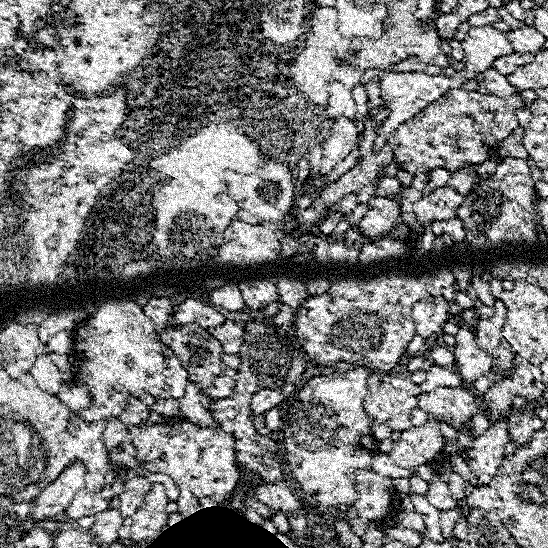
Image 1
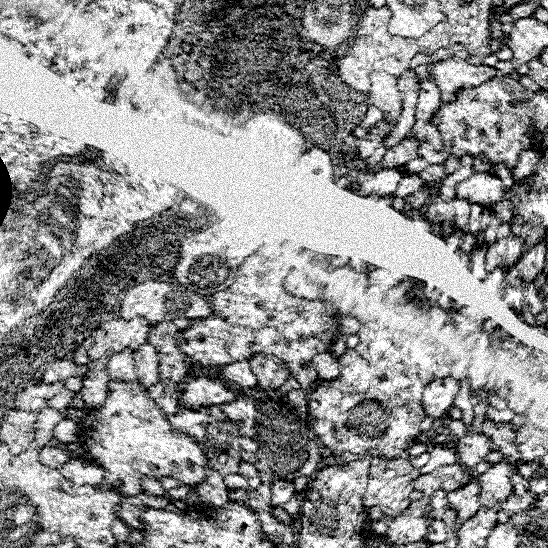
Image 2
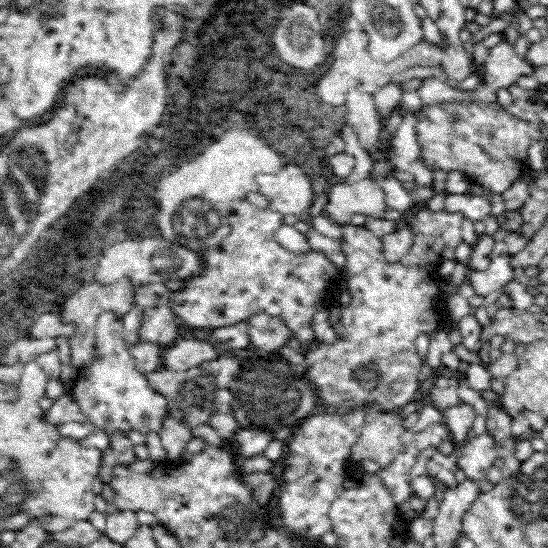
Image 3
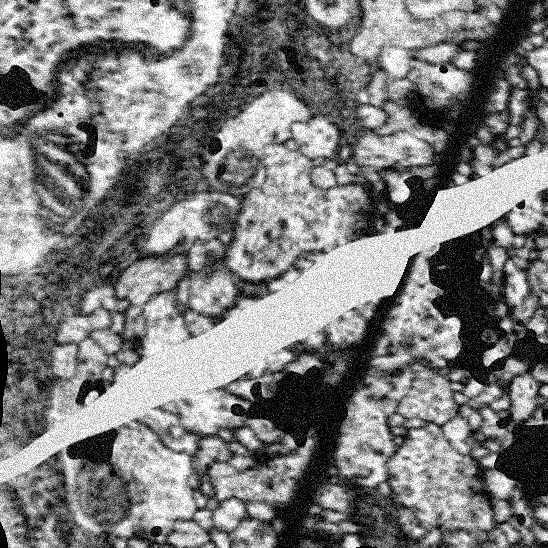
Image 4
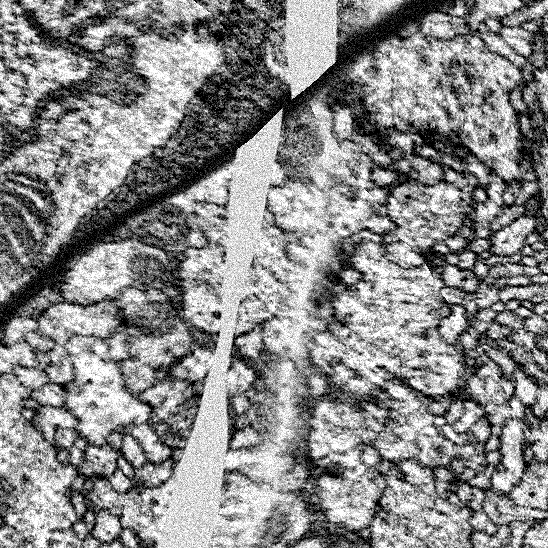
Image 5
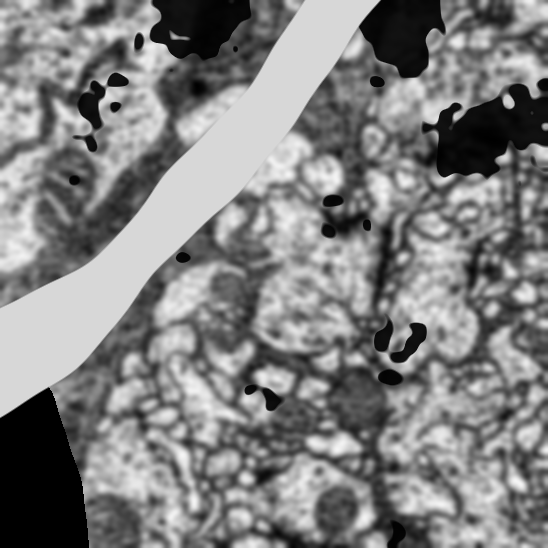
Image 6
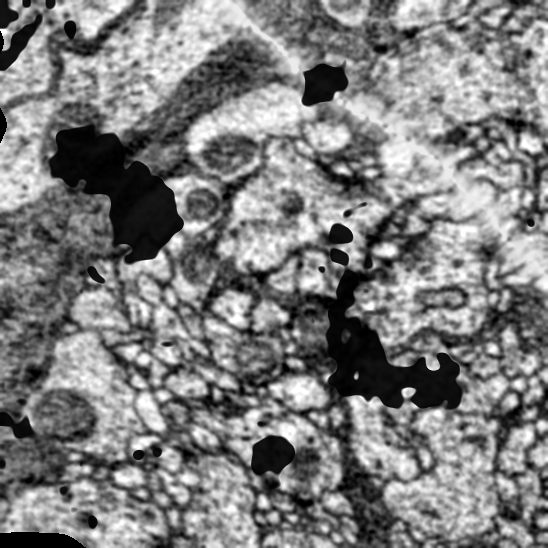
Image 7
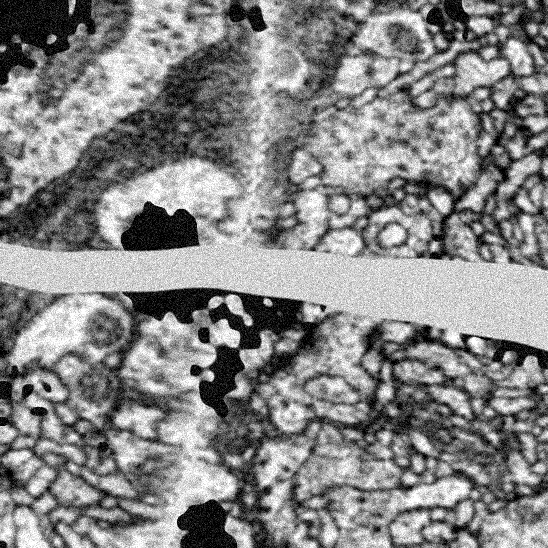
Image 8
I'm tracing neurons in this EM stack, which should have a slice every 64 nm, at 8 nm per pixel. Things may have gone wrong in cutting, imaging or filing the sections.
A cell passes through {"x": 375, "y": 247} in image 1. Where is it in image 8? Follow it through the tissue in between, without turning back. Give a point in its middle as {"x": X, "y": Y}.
{"x": 333, "y": 248}

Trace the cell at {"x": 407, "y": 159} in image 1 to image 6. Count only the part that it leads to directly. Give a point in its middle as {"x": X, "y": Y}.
{"x": 434, "y": 102}

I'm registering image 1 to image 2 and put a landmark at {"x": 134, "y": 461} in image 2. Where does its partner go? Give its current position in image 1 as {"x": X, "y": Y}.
{"x": 121, "y": 377}

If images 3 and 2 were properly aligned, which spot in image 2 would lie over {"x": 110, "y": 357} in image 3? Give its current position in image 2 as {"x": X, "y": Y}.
{"x": 124, "y": 401}

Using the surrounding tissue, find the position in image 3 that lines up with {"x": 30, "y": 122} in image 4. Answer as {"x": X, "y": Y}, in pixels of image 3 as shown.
{"x": 17, "y": 133}

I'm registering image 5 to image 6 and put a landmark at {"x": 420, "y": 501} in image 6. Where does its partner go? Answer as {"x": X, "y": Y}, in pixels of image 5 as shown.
{"x": 366, "y": 507}

